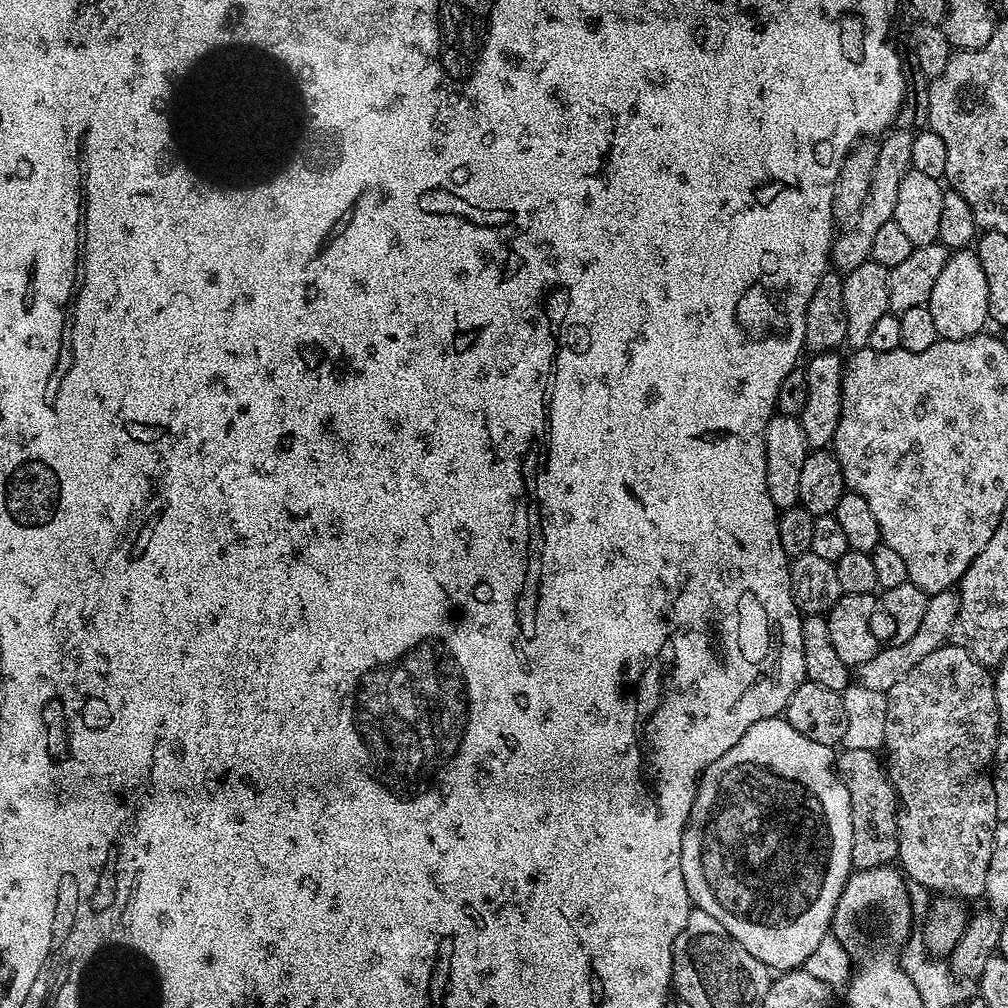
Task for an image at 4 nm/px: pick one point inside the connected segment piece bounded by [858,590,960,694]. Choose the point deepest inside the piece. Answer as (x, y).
(889, 665)

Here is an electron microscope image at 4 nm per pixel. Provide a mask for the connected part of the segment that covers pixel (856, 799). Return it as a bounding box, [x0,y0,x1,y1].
[835,748,899,868]

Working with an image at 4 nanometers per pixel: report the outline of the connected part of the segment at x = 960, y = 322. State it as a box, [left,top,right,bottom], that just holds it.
[926,250,989,340]

